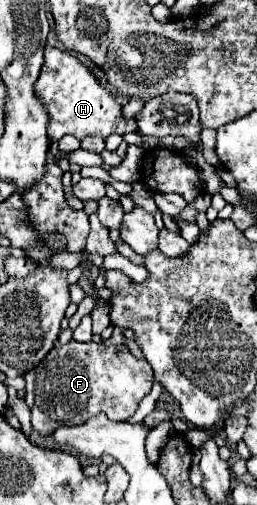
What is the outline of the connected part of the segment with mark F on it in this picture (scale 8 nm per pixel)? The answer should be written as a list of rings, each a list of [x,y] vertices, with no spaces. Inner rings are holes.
[[[70,341],[54,347],[42,359],[42,365],[30,369],[24,379],[32,427],[42,437],[52,435],[66,421],[70,421],[70,427],[82,425],[98,413],[106,413],[112,421],[128,421],[154,383],[150,365],[136,359],[126,345],[102,345],[96,341]]]

